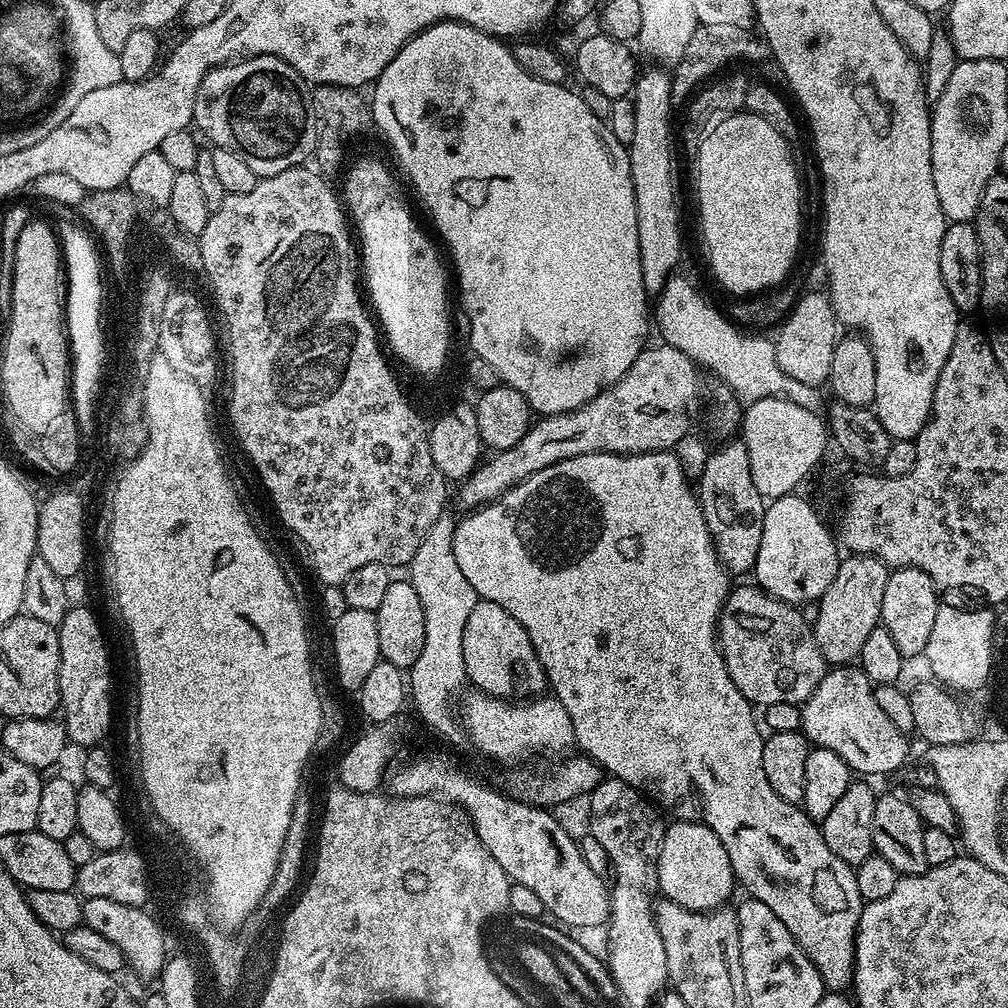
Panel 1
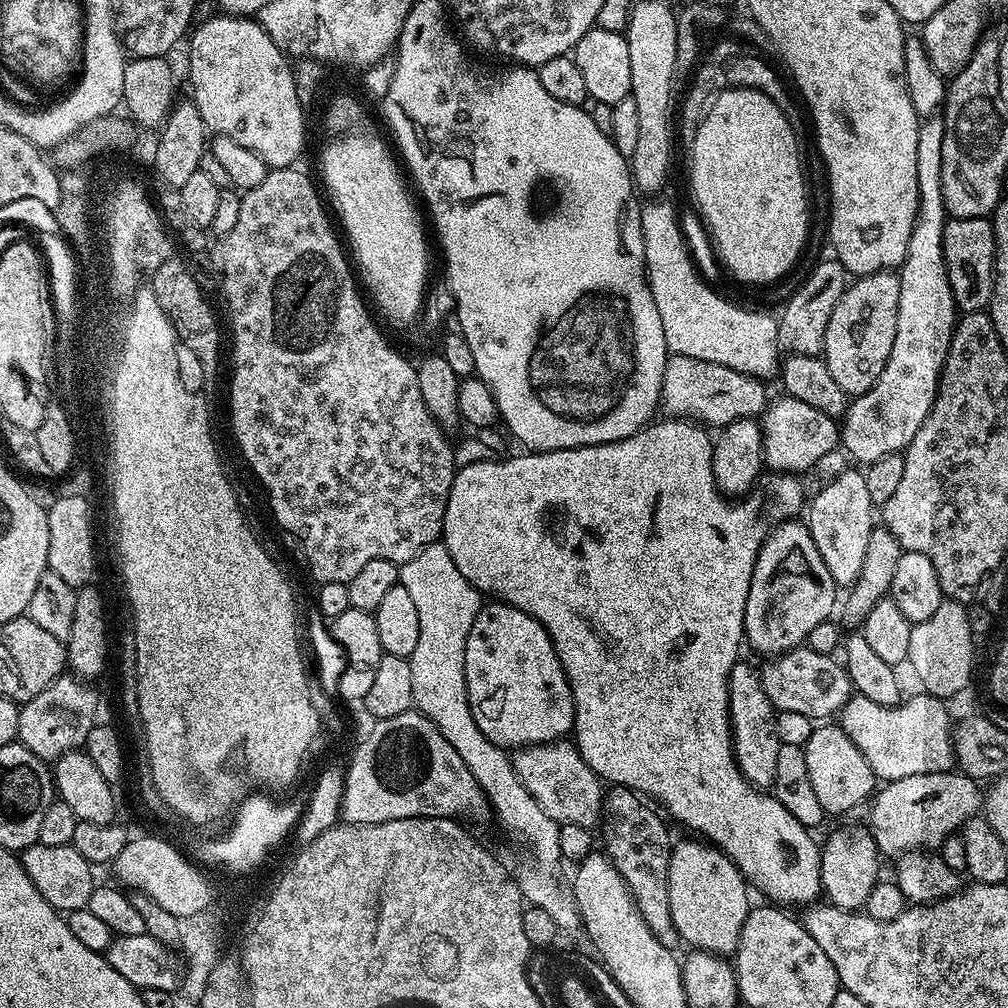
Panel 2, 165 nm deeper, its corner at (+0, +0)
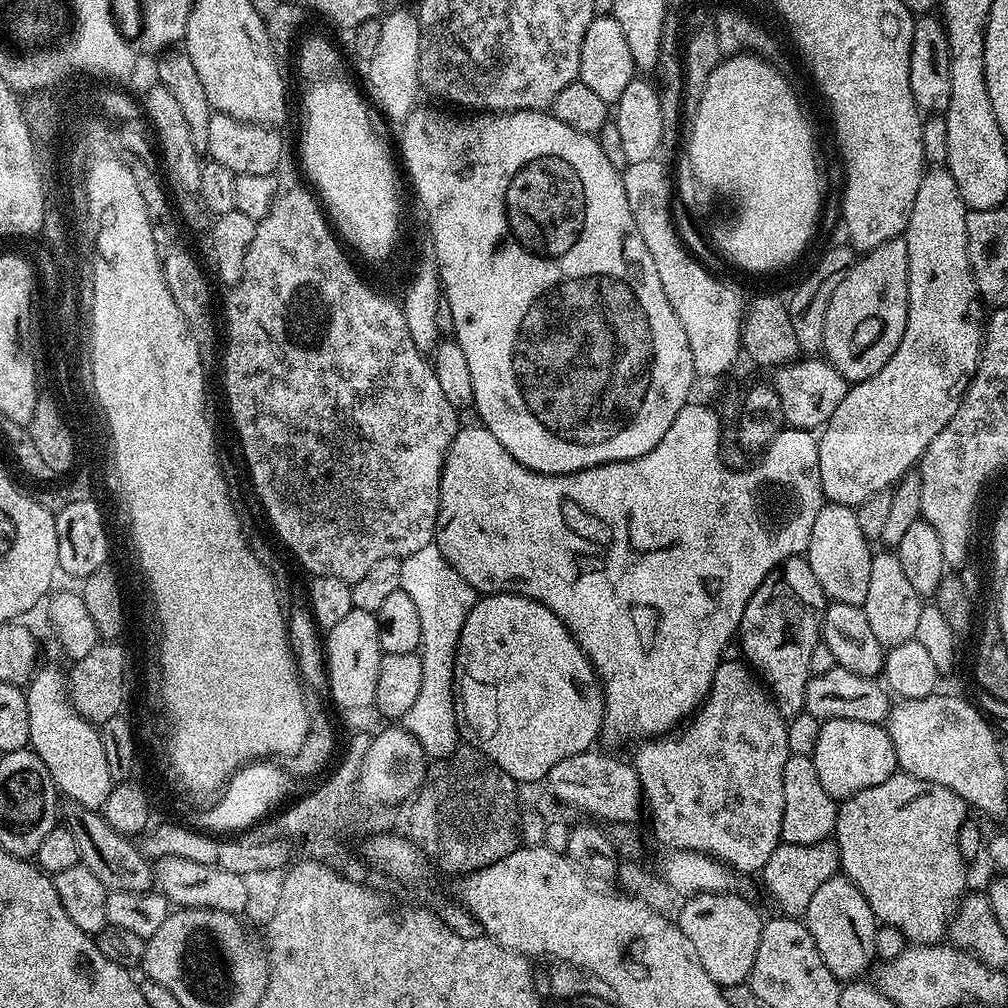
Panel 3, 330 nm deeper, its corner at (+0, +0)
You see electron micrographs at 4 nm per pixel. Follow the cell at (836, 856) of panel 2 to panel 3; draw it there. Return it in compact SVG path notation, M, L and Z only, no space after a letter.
M843 874L832 876L815 891L810 899L809 908L802 915L803 923L808 925L814 938L814 946L818 946L818 954L822 954L822 962L830 966L830 974L834 974L841 982L856 982L868 967L873 967L872 960L877 959L874 938L878 921L870 910L870 902L862 898L862 890L854 886Z

